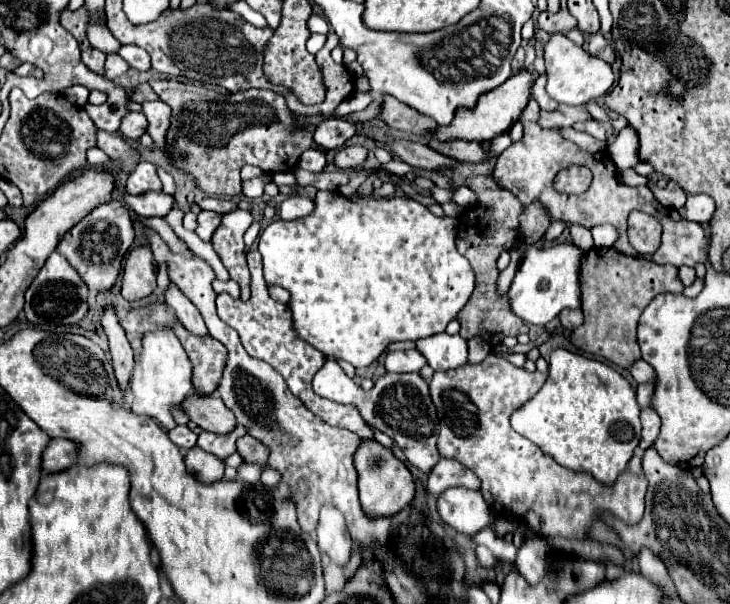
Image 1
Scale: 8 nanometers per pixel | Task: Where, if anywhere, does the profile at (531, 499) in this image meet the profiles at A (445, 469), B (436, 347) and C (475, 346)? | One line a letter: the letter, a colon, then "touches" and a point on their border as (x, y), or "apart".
A: touches (466, 468)
B: touches (451, 369)
C: touches (480, 361)

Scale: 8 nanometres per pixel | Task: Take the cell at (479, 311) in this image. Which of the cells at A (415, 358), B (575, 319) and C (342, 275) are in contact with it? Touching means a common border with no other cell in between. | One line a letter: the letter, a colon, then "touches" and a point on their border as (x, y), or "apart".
A: apart
B: apart
C: touches (470, 266)

